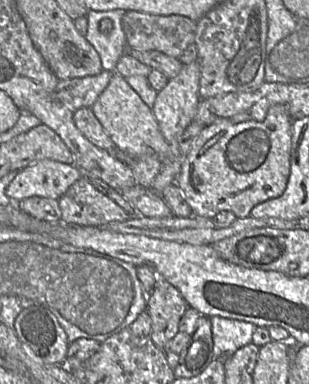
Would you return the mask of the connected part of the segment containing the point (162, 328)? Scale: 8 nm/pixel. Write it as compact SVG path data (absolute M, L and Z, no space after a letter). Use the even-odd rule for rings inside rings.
M160 280L147 295L146 311L151 318L150 338L161 350L179 332L179 322L188 303L180 291L165 280Z

